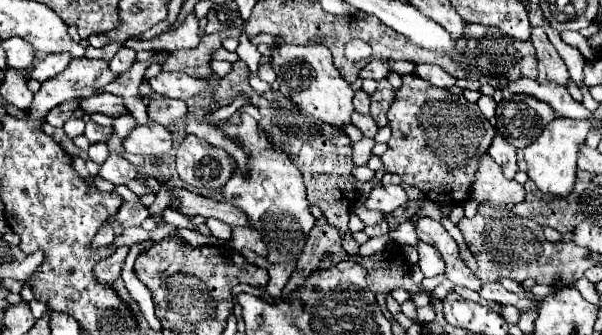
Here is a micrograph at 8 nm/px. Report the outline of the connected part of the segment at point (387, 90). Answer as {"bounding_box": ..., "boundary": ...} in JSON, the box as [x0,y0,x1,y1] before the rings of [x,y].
{"bounding_box":[370,81,394,129],"boundary":[[[380,81],[378,89],[372,93],[372,103],[370,103],[370,115],[376,121],[378,129],[382,129],[388,121],[386,121],[386,113],[390,109],[394,101],[394,87],[390,83]]]}

